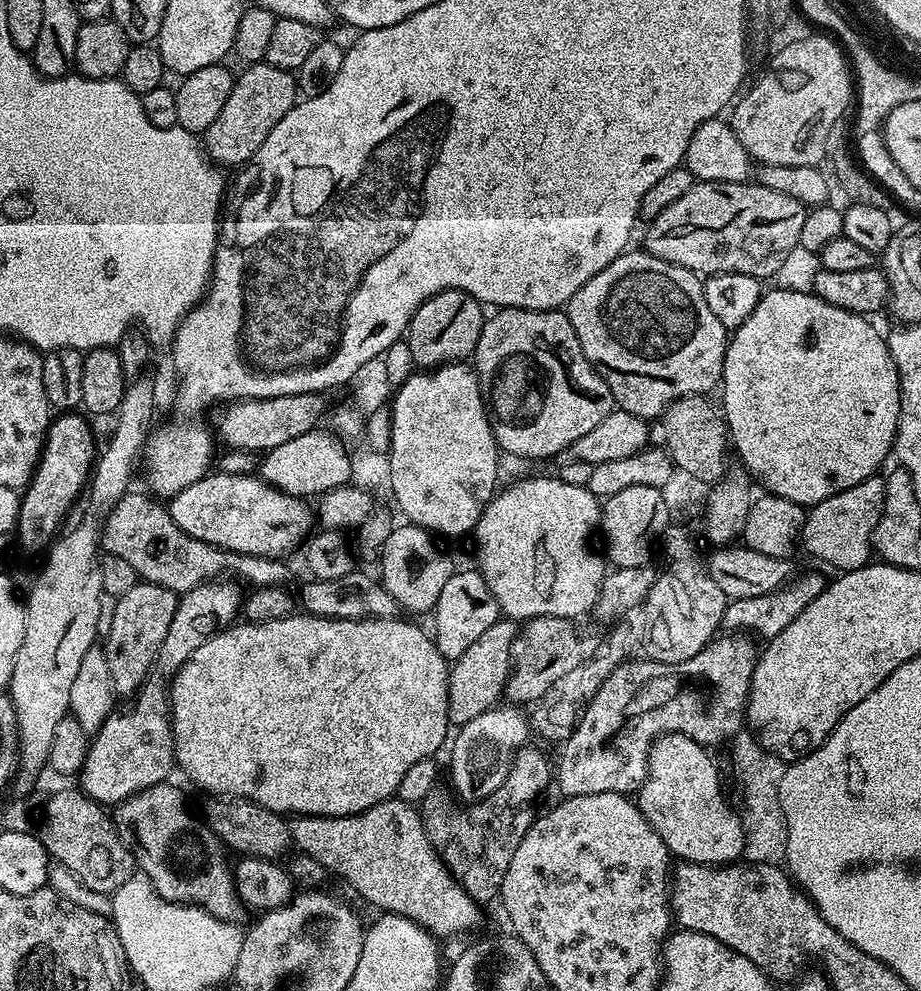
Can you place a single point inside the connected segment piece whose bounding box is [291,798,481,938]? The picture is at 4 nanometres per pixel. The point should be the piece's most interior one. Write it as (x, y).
(384, 853)

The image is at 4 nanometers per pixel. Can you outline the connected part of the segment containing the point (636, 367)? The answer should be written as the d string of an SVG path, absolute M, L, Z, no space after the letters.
M646 250L625 251L606 270L594 274L586 286L575 292L566 305L570 326L578 334L582 354L596 368L596 373L610 386L615 407L634 412L649 422L663 417L669 404L683 396L704 396L721 383L724 355L730 339L729 329L714 318L706 302L701 277L677 264L654 258Z

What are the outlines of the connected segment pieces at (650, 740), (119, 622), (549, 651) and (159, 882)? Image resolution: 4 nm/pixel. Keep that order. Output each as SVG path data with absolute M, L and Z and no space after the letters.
M720 634L710 641L701 652L694 654L694 658L690 658L681 664L663 664L657 660L650 659L629 659L627 662L617 665L602 682L592 699L586 704L572 732L572 736L568 740L563 741L562 748L564 750L560 754L560 761L555 761L554 764L554 784L555 787L560 787L561 793L559 795L567 798L584 794L606 794L607 792L623 792L625 794L639 792L645 778L648 776L648 755L652 752L652 746L668 732L681 732L684 736L694 738L705 746L720 744L723 740L727 740L727 742L734 741L746 724L748 691L752 685L752 675L756 669L756 661L758 659L758 644L756 648L755 643L757 644L757 641L748 634Z
M143 582L130 586L130 590L117 596L114 622L111 623L108 636L102 640L117 697L135 697L141 686L149 680L158 650L162 650L162 642L166 642L166 630L170 630L170 622L174 619L177 599L177 593L166 590L166 586Z
M535 616L523 625L512 647L513 673L508 677L506 700L512 706L535 705L545 694L566 679L572 670L587 664L602 648L602 640L588 628L576 628L575 619Z
M172 782L156 784L115 805L114 819L121 838L136 860L137 869L150 878L150 882L156 887L156 893L162 898L175 904L188 904L191 908L205 908L219 920L236 922L241 919L239 916L246 912L246 908L236 889L236 877L230 860L228 864L229 849L208 829L203 819L197 816L196 820L195 814L188 809L187 798Z

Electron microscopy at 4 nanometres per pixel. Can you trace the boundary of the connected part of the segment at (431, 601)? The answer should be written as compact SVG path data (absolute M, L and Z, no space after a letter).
M404 522L401 525L401 528L400 525L393 527L390 538L386 538L383 551L378 554L379 579L403 611L405 608L408 612L431 613L438 602L438 594L442 594L442 588L446 582L450 582L454 565L451 558L435 544L437 541L433 533L417 524Z

